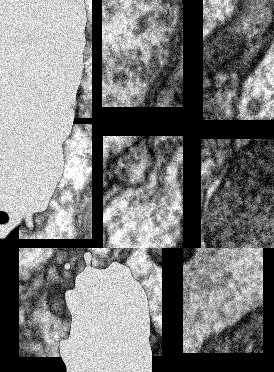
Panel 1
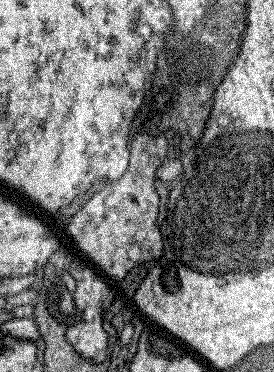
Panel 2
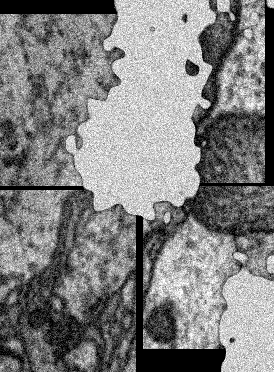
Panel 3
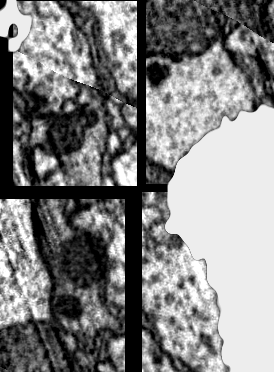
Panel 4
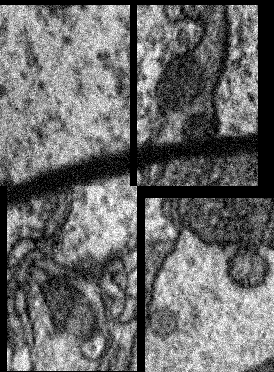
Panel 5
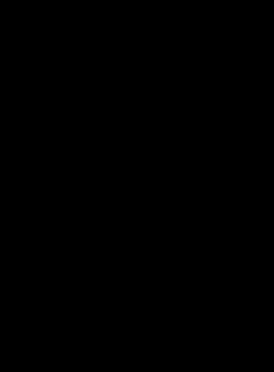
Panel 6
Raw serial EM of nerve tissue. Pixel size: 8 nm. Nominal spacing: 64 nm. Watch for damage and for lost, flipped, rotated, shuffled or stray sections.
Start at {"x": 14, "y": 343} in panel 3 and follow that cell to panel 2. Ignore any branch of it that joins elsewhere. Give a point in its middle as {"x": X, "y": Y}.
{"x": 25, "y": 330}

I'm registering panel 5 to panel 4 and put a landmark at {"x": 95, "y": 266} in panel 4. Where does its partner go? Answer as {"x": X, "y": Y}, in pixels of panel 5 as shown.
{"x": 173, "y": 89}

